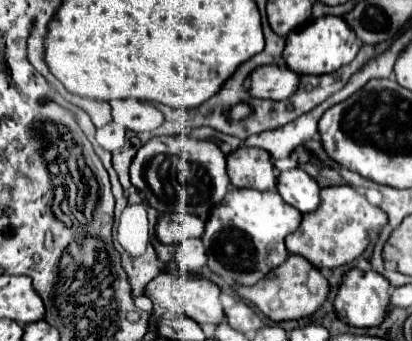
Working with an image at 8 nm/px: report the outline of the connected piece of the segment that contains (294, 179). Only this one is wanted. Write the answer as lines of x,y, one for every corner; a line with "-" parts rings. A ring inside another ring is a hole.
300,167
282,171
278,175
276,189
288,205
296,207
302,213
310,213
320,205
320,187
318,187
318,183

